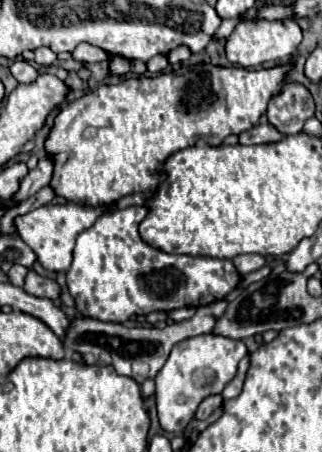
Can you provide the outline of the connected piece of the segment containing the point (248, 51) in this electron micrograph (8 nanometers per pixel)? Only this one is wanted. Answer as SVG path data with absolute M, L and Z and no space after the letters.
M241 19L229 39L225 41L227 59L239 67L257 67L265 61L277 61L289 57L301 43L301 27L293 19L267 21L267 19Z

